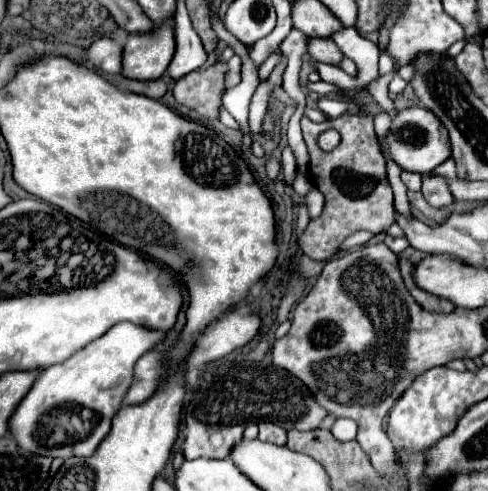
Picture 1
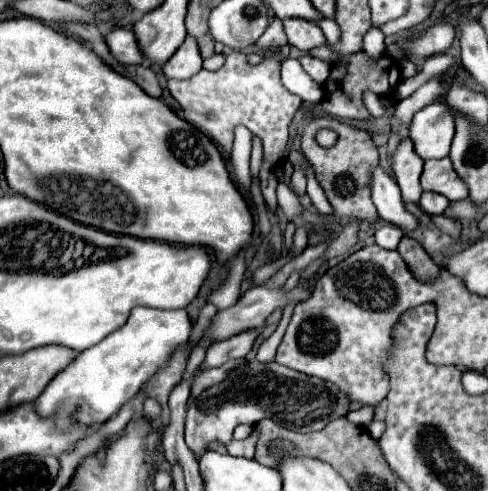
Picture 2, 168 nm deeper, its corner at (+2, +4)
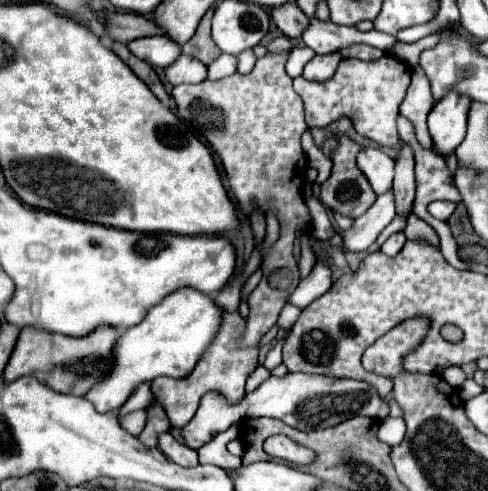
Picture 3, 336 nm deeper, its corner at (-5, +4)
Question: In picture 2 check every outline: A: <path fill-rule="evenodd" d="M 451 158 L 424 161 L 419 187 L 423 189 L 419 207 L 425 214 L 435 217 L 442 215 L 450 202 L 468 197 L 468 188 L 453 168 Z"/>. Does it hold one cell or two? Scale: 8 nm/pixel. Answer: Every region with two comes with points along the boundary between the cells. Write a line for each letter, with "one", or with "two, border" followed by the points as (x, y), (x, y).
A: two, border (424, 192), (435, 191), (444, 195), (450, 201)

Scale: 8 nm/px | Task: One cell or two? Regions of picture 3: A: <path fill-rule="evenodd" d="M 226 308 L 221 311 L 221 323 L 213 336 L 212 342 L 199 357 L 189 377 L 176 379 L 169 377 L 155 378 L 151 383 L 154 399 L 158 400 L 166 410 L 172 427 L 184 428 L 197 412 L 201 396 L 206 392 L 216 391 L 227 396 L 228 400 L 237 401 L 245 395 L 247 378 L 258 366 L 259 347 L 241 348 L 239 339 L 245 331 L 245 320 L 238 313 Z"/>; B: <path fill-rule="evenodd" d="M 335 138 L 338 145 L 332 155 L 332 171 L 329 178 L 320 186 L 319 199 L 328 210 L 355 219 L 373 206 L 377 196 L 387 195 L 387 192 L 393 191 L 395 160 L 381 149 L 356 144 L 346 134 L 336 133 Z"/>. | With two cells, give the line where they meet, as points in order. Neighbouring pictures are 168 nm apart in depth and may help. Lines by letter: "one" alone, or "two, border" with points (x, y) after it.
A: one
B: two, border (363, 147), (357, 154), (356, 164), (377, 195)

